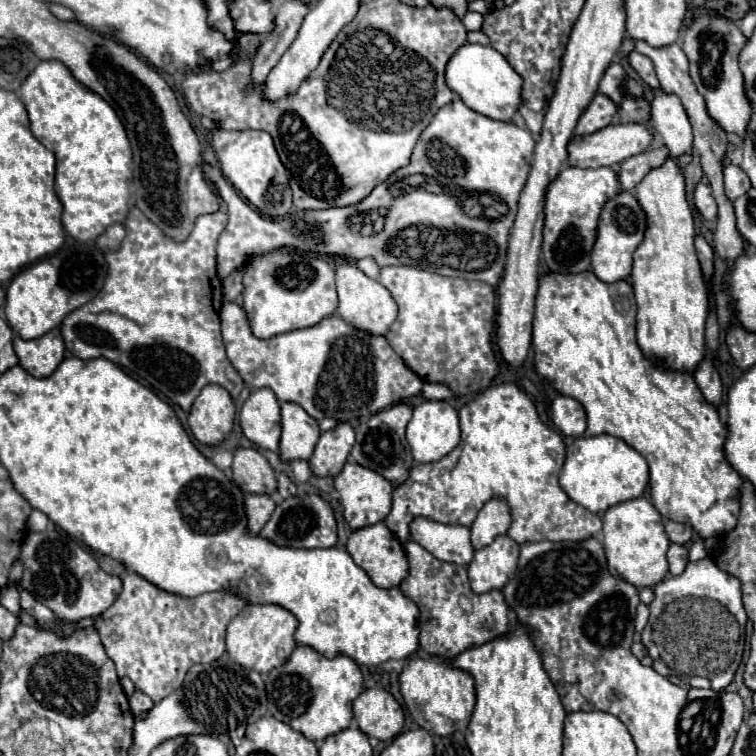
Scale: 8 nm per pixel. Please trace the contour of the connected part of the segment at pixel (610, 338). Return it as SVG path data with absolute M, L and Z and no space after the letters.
M591 271L587 273L579 273L579 275L547 275L541 279L541 285L539 285L539 291L537 291L537 305L535 305L535 321L533 321L533 349L535 349L535 369L547 377L553 387L563 393L563 395L569 395L573 399L577 399L585 411L587 411L587 431L585 435L591 437L591 435L613 435L613 437L619 437L623 439L627 445L631 445L633 449L637 449L645 461L649 463L649 487L651 487L651 497L653 497L653 505L657 507L657 511L671 519L671 521L677 521L677 523L685 523L685 525L691 525L699 537L707 539L707 537L715 537L715 535L725 535L729 531L733 531L733 527L737 525L737 517L739 517L739 511L741 511L741 485L743 485L743 479L741 475L727 463L725 455L723 455L723 443L725 443L725 437L727 437L727 427L721 423L719 419L719 413L713 405L709 405L699 387L695 385L693 377L689 373L679 373L679 371L667 371L667 369L661 369L657 365L653 365L649 359L643 357L639 345L637 345L637 339L635 339L635 315L637 315L637 305L635 305L635 297L633 297L633 287L629 281L617 281L617 283L603 283L599 281Z

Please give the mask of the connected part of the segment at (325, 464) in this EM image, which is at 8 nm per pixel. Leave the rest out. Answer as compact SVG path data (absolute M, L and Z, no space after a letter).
M339 423L335 429L325 431L319 437L317 447L309 459L313 473L319 477L325 475L335 477L345 465L353 443L355 443L355 431L351 429L349 423Z

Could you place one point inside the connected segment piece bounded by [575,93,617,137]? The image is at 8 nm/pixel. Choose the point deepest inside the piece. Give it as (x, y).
(600, 113)

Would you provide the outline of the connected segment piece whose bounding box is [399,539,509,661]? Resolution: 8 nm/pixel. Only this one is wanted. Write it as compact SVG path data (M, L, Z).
M411 539L403 547L409 559L409 575L401 581L399 589L419 607L419 647L423 653L439 655L447 661L469 647L483 645L509 631L509 611L501 591L477 595L469 587L463 565L439 561Z

